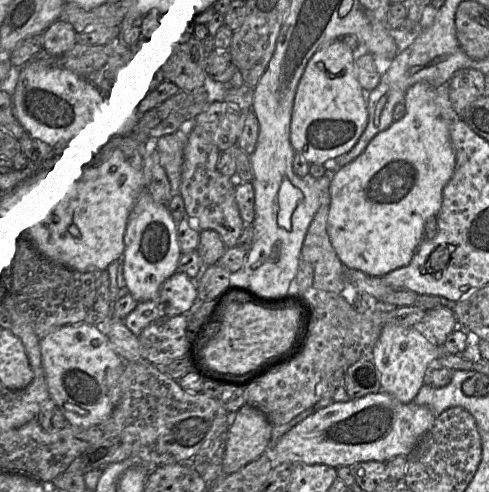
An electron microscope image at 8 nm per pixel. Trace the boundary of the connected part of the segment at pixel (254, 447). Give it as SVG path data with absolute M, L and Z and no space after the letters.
M245 404L236 413L229 415L229 429L222 462L224 474L231 474L264 454L271 440L272 424L258 408Z

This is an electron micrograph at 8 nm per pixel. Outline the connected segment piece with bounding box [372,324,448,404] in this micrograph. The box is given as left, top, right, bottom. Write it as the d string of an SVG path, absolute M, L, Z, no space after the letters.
M387 324L373 348L373 362L378 370L381 391L401 403L413 402L420 388L425 384L425 371L429 363L444 353L441 346L430 343L414 327Z

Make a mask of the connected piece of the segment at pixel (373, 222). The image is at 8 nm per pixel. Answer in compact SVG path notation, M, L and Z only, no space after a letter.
M418 82L407 90L404 104L406 112L403 118L378 133L355 160L336 172L330 182L327 232L332 247L347 268L360 270L372 277L382 277L410 263L424 238L427 219L437 216L441 209L443 190L456 165L450 128L454 121L461 118L452 107L449 82L439 87Z

